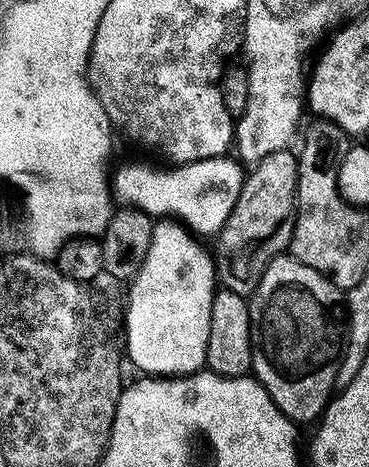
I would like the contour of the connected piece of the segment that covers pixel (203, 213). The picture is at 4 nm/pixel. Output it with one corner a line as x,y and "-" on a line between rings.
226,155
171,166
166,170
168,172
162,172
147,164
121,165
113,172
114,199
120,205
140,208
153,218
174,218
200,237
218,237
237,202
237,194
241,194
245,172
240,161

